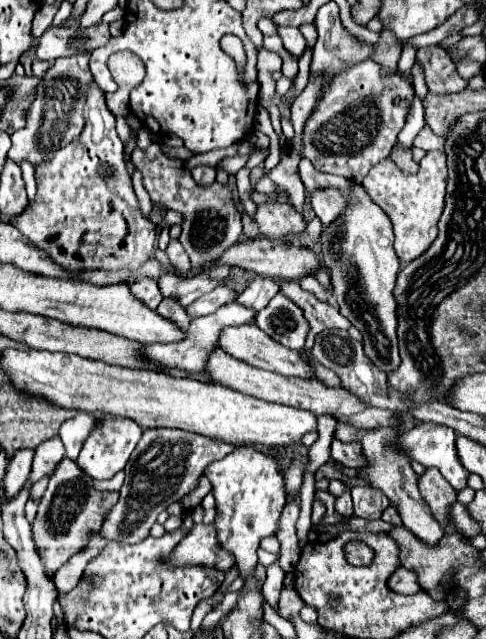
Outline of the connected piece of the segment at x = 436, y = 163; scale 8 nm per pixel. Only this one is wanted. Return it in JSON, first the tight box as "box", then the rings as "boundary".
{"box":[362,152,446,266],"boundary":[[[428,152],[420,160],[420,170],[416,174],[402,172],[390,158],[378,162],[362,180],[362,186],[370,194],[370,198],[390,216],[394,226],[394,250],[400,260],[400,266],[406,266],[414,258],[422,256],[438,234],[438,218],[444,210],[444,194],[446,194],[446,158],[444,152]]]}

